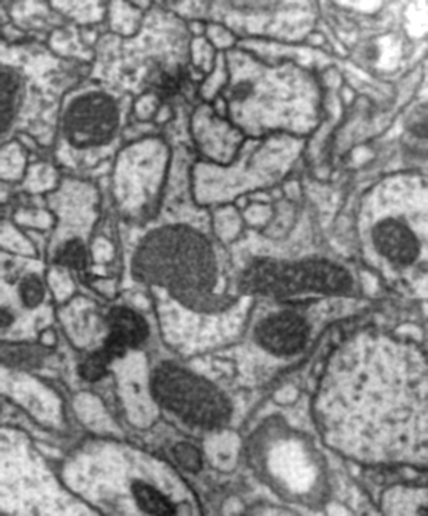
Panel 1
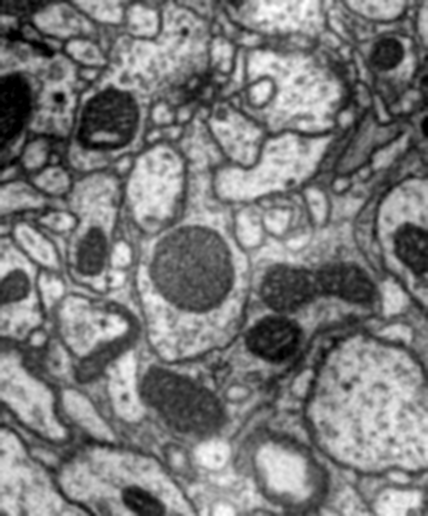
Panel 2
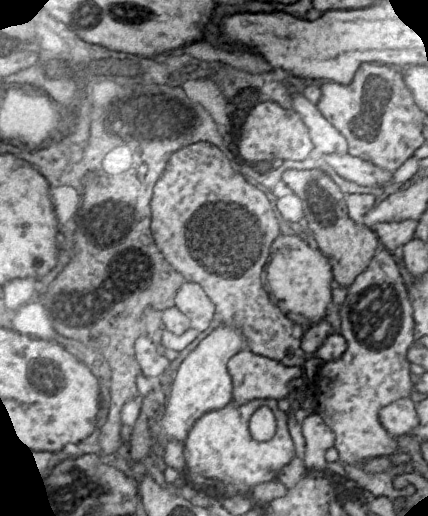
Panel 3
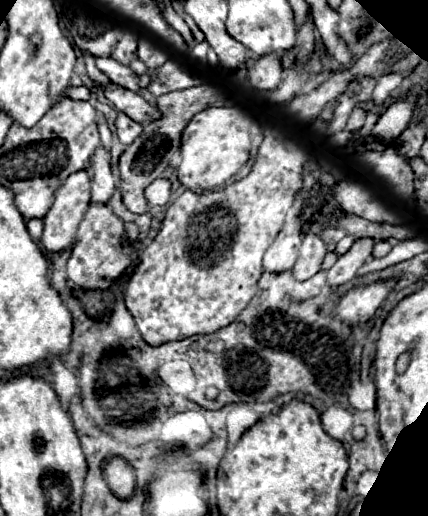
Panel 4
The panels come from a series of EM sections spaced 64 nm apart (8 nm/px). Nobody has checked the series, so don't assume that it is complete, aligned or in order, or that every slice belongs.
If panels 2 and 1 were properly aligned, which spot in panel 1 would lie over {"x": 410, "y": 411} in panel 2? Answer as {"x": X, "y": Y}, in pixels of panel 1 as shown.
{"x": 425, "y": 412}

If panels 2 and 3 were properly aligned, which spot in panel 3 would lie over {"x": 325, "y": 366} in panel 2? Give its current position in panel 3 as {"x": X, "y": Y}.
{"x": 62, "y": 228}

